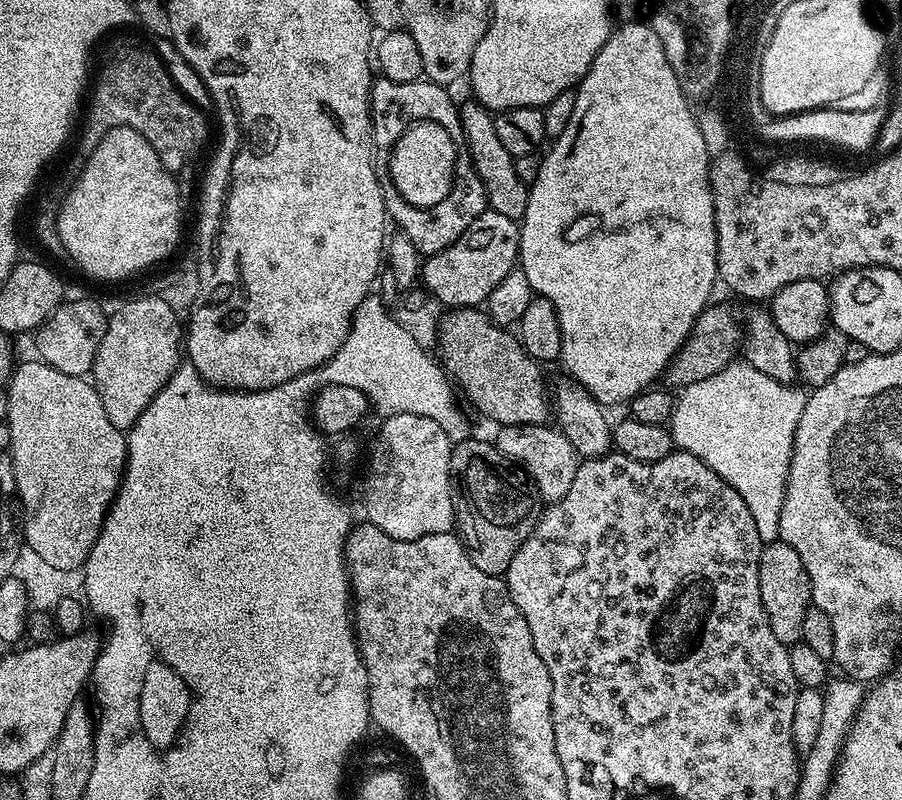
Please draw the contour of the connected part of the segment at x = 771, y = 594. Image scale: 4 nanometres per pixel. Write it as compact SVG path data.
M777 538L761 547L758 590L762 594L762 606L766 610L770 630L774 630L774 638L789 646L801 643L802 622L806 618L806 610L813 607L812 587L806 566L802 566L802 558L798 558L794 546Z

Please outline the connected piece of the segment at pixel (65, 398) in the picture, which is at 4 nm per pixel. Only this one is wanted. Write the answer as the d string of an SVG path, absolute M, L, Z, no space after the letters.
M32 358L30 362L20 363L13 369L12 375L6 386L8 393L8 428L11 430L10 459L12 469L15 472L15 484L17 499L22 504L24 520L22 516L22 536L27 547L33 548L38 552L39 557L48 562L54 569L65 572L66 570L83 569L86 558L102 530L104 520L108 516L109 510L116 503L116 491L124 481L124 465L128 462L128 441L125 433L117 429L113 422L106 416L103 409L102 398L96 392L96 385L89 382L83 376L71 376L62 374L62 370L54 370L54 366L44 363L39 358Z

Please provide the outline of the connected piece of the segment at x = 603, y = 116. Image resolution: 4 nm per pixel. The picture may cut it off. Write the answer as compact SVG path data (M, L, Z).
M624 24L617 27L610 34L610 38L606 42L606 46L602 46L602 50L598 50L598 54L594 58L594 62L590 66L590 70L585 74L583 80L580 81L575 89L576 101L574 102L574 114L570 114L570 122L566 122L566 130L562 130L562 134L555 137L551 141L552 149L548 153L543 153L540 169L538 170L538 178L531 184L528 190L528 201L526 202L526 214L523 220L519 221L520 225L520 259L518 266L526 274L526 282L530 282L533 293L537 296L544 296L554 306L554 310L558 314L558 326L560 327L560 341L562 342L562 350L560 351L560 360L569 377L575 383L582 385L592 397L599 402L601 406L609 406L608 404L620 404L623 402L631 402L640 392L647 392L649 388L657 383L656 379L663 377L668 370L668 364L671 360L676 359L677 352L684 345L684 340L692 333L692 327L696 324L698 314L702 314L702 310L707 308L710 301L713 299L712 287L717 287L718 277L716 274L716 223L714 222L714 202L712 201L712 183L708 180L708 170L710 167L710 143L705 138L702 131L702 125L698 119L697 113L692 108L690 99L682 90L682 86L678 82L678 78L674 74L674 70L670 66L670 62L666 58L666 50L662 46L662 42L658 38L655 27L644 24Z

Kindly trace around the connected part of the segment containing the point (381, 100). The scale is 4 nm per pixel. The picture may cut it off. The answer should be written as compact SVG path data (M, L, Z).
M376 78L372 81L370 93L370 115L372 118L372 139L377 145L385 144L391 146L403 132L413 123L419 120L429 120L436 122L439 126L445 127L454 138L463 137L464 131L460 125L460 109L457 101L452 101L452 96L447 87L442 84L435 84L429 78L421 78L414 82L394 82L383 78Z

